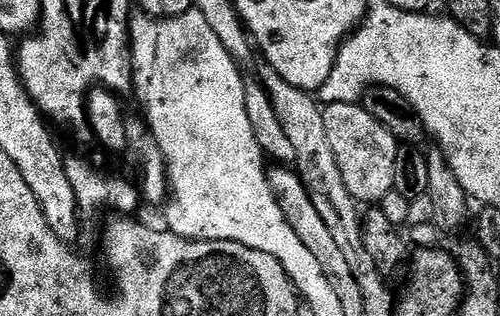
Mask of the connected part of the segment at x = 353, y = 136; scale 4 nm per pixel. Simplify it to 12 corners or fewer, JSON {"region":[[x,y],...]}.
{"region":[[364,105],[325,106],[327,140],[358,204],[394,189],[396,136]]}

